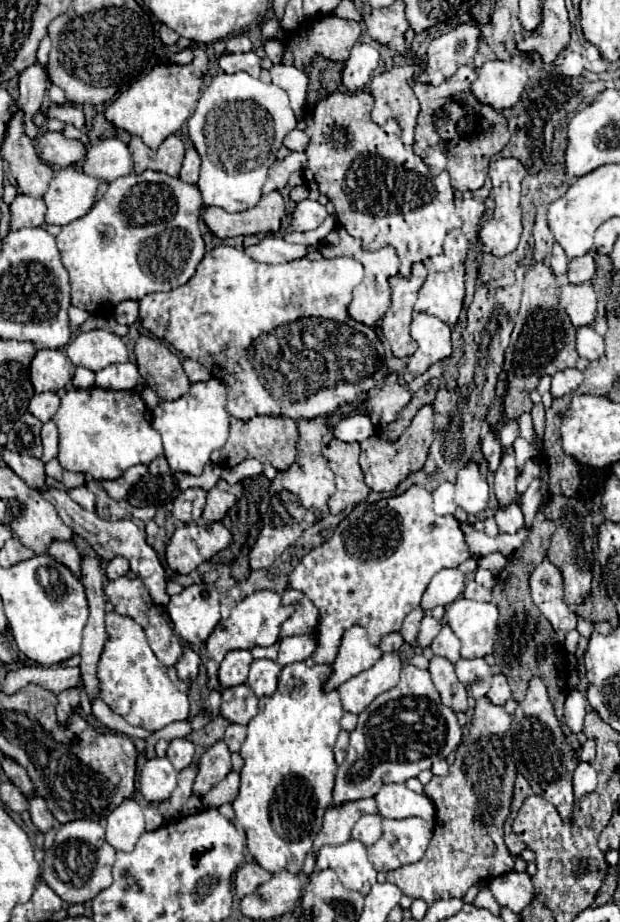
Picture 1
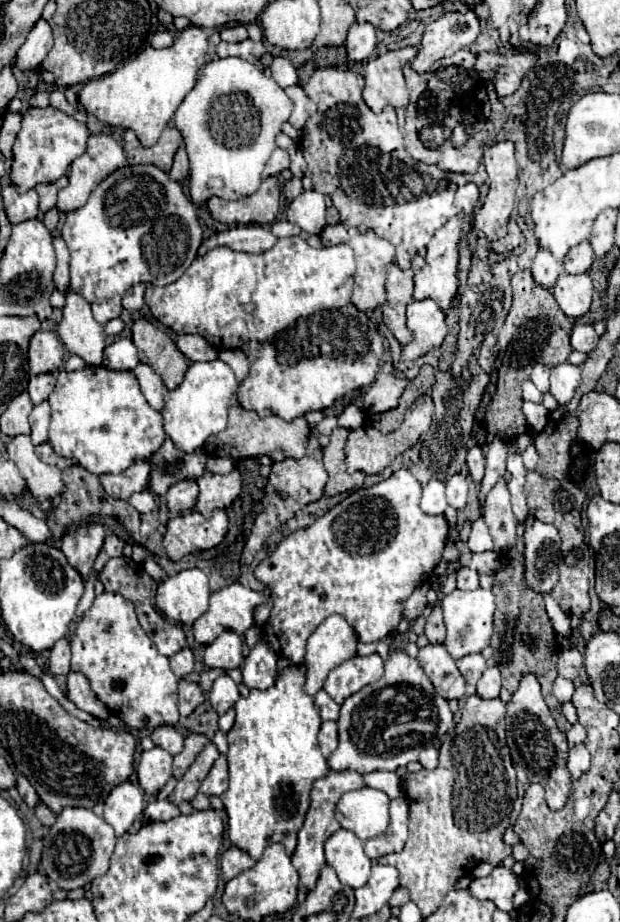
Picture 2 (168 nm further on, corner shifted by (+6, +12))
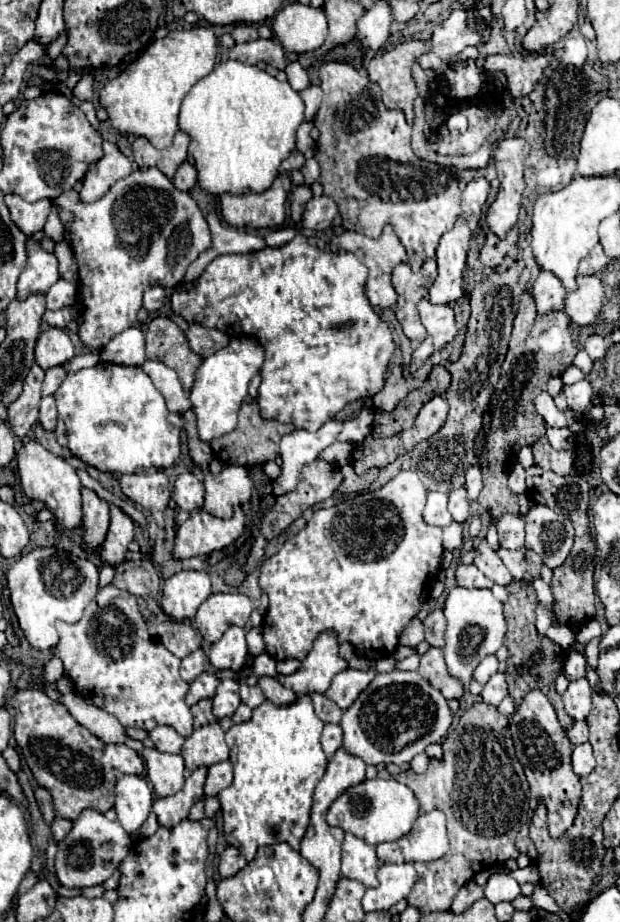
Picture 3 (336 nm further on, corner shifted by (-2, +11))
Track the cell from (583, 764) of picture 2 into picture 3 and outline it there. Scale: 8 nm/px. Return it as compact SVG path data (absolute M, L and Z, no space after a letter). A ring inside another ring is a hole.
M589 742L575 746L571 758L573 758L573 772L577 776L587 776L587 774L593 772L595 758L593 758L593 750L591 750L591 744Z

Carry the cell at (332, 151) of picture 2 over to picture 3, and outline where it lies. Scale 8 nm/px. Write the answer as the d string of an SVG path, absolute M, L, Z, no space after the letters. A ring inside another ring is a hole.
M327 62L319 68L319 80L323 88L323 104L313 124L319 130L315 158L321 166L319 180L323 184L323 192L337 200L345 230L357 230L365 236L375 238L377 234L381 234L385 224L391 224L405 246L411 270L417 272L425 260L435 257L439 238L447 230L451 230L461 216L461 190L457 186L457 180L447 168L419 160L413 154L411 126L405 122L403 112L387 110L381 102L379 86L371 84L369 78L361 76L353 66L345 62ZM349 196L369 196L377 202L369 204L369 200L349 200Z

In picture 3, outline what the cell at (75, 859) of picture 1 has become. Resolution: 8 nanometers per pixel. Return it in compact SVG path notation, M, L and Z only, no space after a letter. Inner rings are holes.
M83 810L79 818L73 822L71 832L65 840L57 842L57 856L55 856L55 872L63 886L67 888L87 888L103 884L127 856L133 840L123 830L123 826L115 820L107 820L97 810Z

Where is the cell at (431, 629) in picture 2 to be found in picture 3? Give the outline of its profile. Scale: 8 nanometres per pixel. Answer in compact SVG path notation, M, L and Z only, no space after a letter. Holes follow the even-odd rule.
M433 610L427 616L427 620L423 622L423 626L425 626L425 640L435 648L443 648L443 644L445 644L443 634L447 628L447 620L445 620L443 610Z

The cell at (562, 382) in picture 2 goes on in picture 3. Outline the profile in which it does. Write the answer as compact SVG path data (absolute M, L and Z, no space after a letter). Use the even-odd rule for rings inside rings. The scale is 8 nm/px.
M587 380L575 382L571 386L563 388L565 396L567 396L567 404L573 412L585 414L591 408L591 384Z

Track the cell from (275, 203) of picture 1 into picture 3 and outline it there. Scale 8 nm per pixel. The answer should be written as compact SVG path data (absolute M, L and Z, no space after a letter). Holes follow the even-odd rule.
M277 176L273 186L261 194L223 194L221 216L235 228L276 229L285 221L285 202L287 192Z

